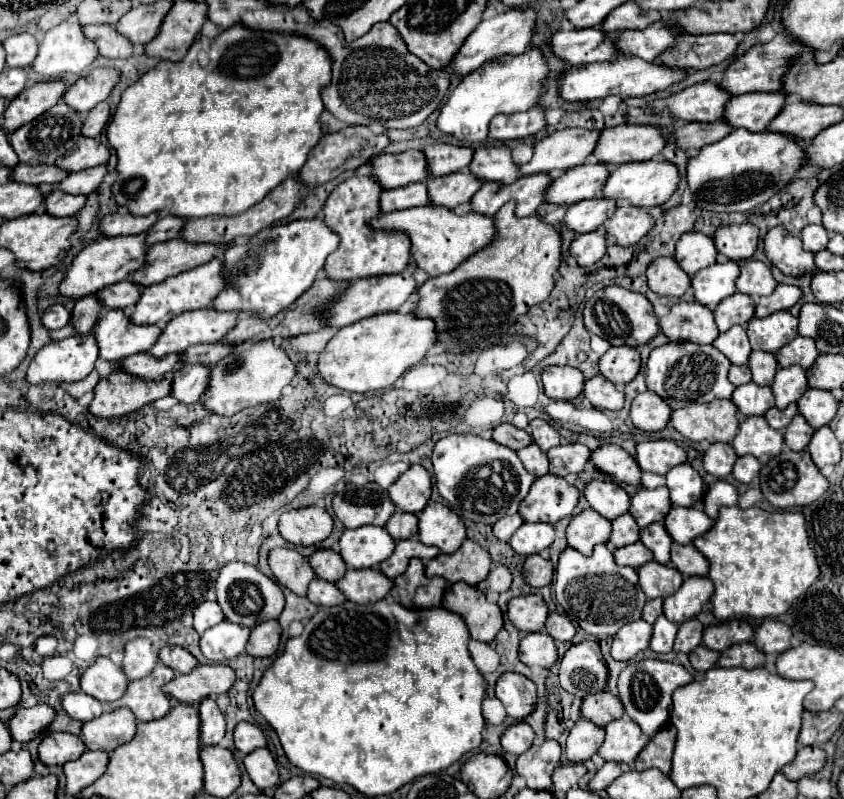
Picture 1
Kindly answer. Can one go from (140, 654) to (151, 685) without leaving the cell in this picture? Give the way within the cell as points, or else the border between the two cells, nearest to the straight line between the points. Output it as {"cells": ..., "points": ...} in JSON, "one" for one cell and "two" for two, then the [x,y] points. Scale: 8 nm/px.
{"cells":"two","points":[[131,681],[141,680],[142,678],[146,678],[146,676],[149,676],[154,671],[154,668],[156,667],[156,664],[159,661]]}

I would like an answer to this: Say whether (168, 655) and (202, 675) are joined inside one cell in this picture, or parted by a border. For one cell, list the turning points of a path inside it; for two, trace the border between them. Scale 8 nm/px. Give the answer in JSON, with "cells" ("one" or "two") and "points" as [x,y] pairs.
{"cells":"two","points":[[175,675],[189,674],[199,664]]}

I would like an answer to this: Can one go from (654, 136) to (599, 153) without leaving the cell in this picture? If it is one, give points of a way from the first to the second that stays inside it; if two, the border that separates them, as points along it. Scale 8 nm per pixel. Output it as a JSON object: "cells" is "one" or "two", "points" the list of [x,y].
{"cells":"one","points":[[629,146]]}

